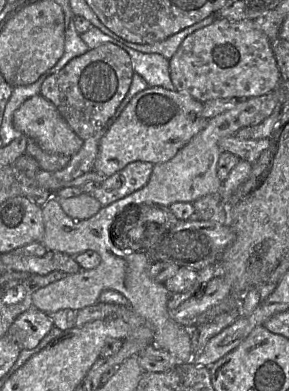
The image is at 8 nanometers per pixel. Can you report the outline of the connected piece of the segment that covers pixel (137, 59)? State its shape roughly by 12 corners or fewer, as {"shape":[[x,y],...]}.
{"shape":[[123,48],[149,87],[175,90],[168,59]]}

